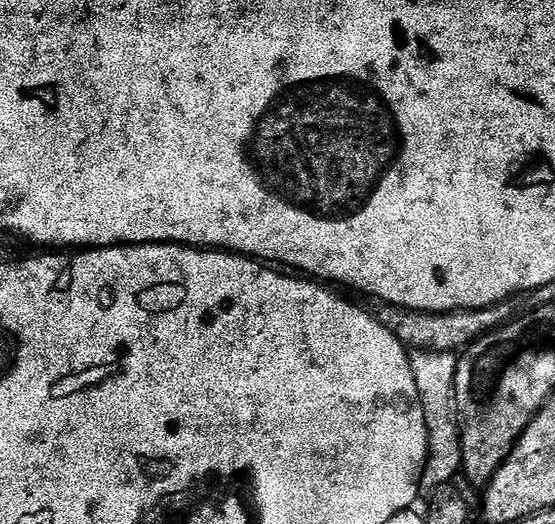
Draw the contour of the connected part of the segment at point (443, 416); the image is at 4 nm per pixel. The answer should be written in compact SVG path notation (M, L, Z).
M412 350L410 354L410 372L414 374L414 384L417 385L418 400L428 433L428 463L424 466L424 475L420 481L421 491L424 492L455 483L456 474L458 478L464 465L460 429L456 427L452 405L457 361L457 355L451 350Z

